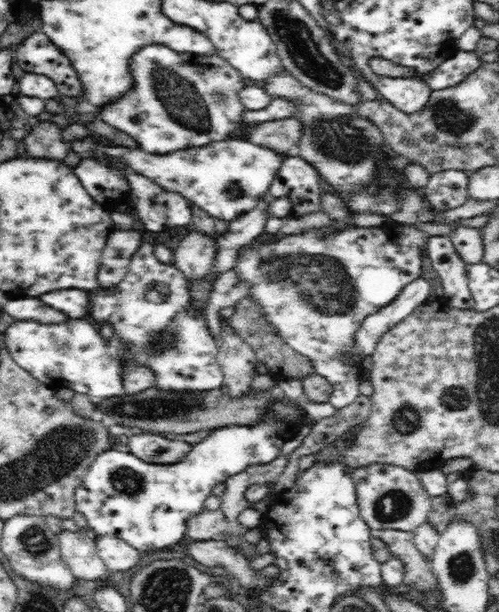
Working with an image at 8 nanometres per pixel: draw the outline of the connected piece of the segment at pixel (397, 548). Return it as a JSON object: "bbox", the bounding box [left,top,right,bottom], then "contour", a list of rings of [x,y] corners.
{"bbox":[372,530,438,592],"contour":[[[373,530],[372,536],[380,538],[394,558],[404,564],[403,583],[419,592],[438,588],[435,575],[429,567],[430,560],[417,550],[414,543],[414,531]]]}

